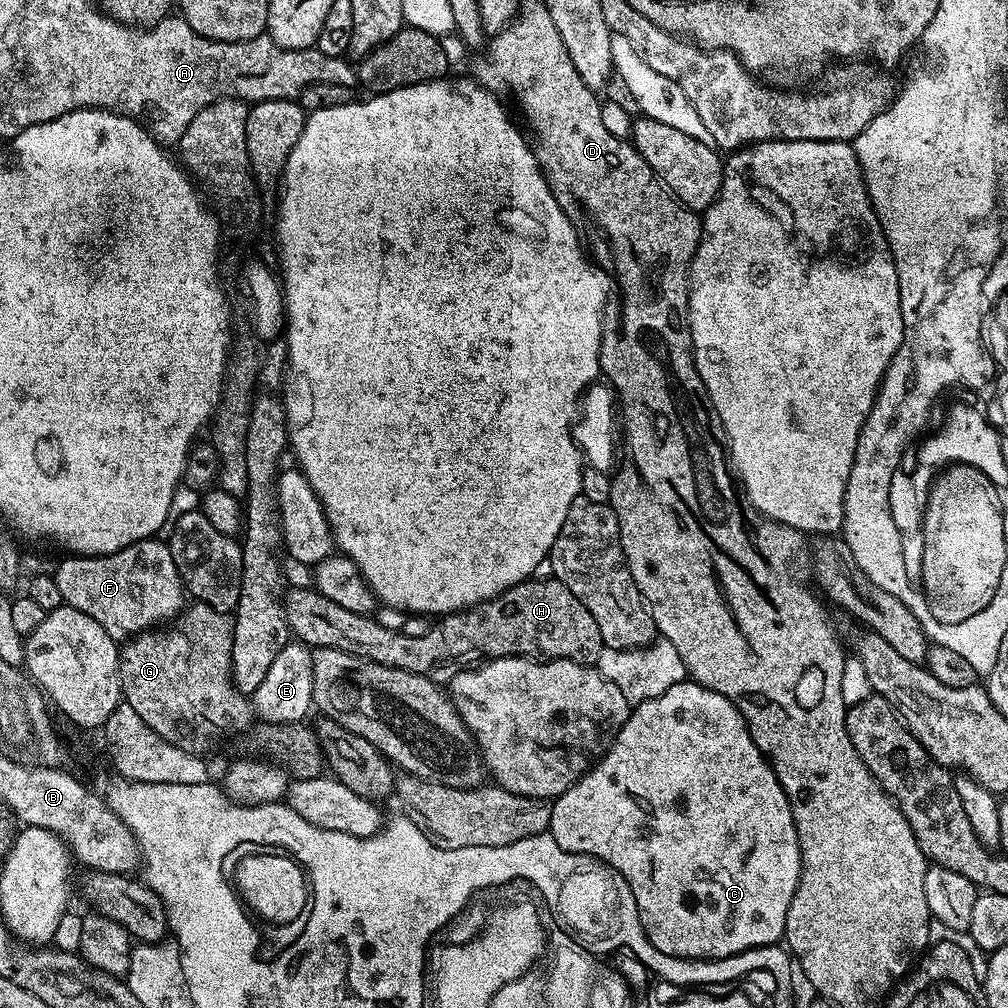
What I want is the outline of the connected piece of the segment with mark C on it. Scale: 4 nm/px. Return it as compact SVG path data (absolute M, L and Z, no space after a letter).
M685 682L670 686L666 694L650 698L635 705L628 713L628 720L616 736L616 741L608 747L603 757L585 772L583 778L574 782L561 796L551 801L552 817L548 823L550 834L558 846L567 852L577 852L583 856L598 858L608 864L630 886L634 902L638 906L638 918L646 938L662 954L680 956L682 959L716 960L738 955L754 947L775 945L783 937L786 926L786 910L790 910L790 898L800 881L800 843L796 833L796 823L792 817L792 807L774 774L768 757L764 756L754 742L748 723L732 701L709 688L695 682Z

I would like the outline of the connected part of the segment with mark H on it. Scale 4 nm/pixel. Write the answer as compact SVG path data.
M529 578L513 588L505 590L501 596L493 600L484 600L460 612L447 613L435 621L433 628L420 632L415 636L412 632L395 632L375 620L375 615L364 615L346 610L343 606L324 597L315 587L292 588L283 597L284 613L288 619L288 631L297 641L308 645L310 649L332 647L346 654L360 656L364 660L380 663L386 667L396 667L398 670L409 671L410 674L424 675L433 683L447 685L460 672L479 665L482 658L497 660L503 656L523 656L525 658L543 658L544 660L573 660L579 664L595 665L602 654L604 643L602 634L598 634L598 622L594 622L590 610L562 586L555 578L536 580Z

